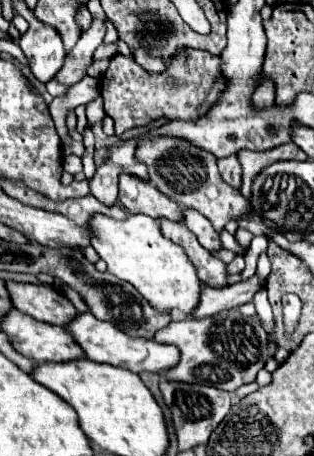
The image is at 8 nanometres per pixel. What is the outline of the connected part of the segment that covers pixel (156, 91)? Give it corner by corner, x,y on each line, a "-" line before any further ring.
189,49
171,59
167,71
163,71
161,75
151,75
141,69
133,57
115,55
101,81
103,107
105,113
115,121
115,135
119,137
127,129
147,125
149,121
155,121
159,117
195,121
197,117
205,115
211,109
215,97
225,87
225,79
219,73
219,63
219,57

